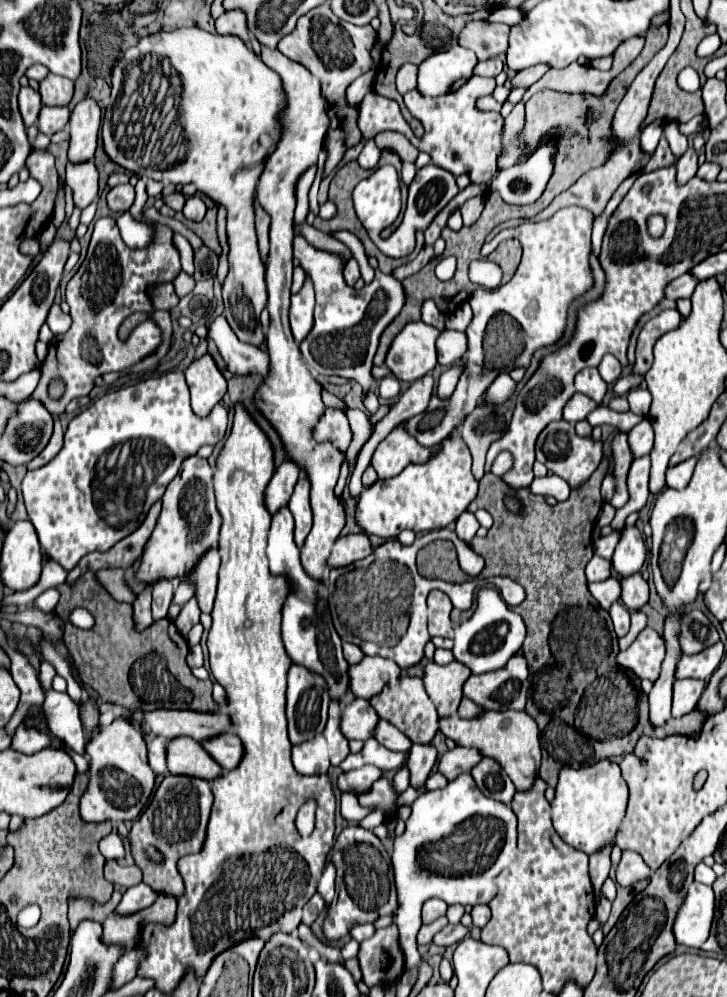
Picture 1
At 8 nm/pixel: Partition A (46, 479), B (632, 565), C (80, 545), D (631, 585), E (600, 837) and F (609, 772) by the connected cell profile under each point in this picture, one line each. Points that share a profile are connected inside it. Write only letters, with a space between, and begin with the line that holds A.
A C
B
D
E F

